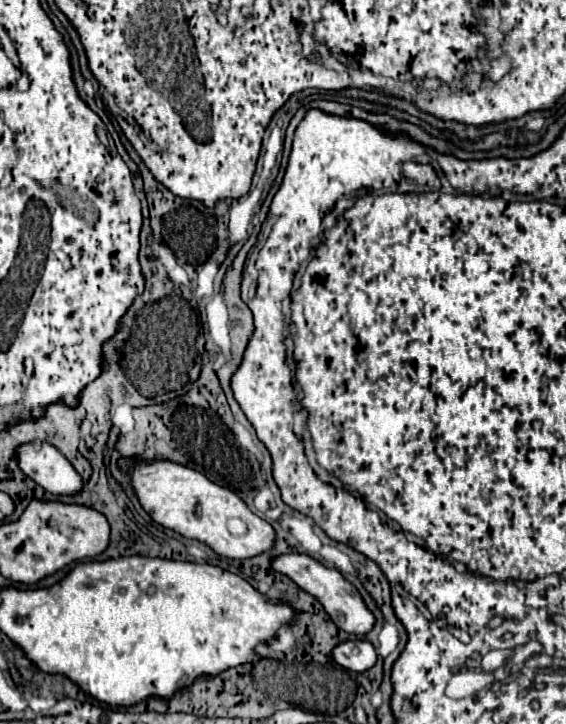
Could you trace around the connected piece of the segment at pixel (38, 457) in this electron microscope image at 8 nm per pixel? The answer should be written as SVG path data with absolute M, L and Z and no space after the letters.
M34 443L18 445L16 461L30 479L54 495L72 495L82 487L82 479L70 461L50 443L42 443L40 449Z

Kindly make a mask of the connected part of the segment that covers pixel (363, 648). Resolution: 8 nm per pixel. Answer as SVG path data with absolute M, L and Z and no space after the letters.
M352 639L352 641L338 643L332 649L332 657L344 669L352 669L358 673L370 669L376 663L376 651L372 643L368 643L366 639Z

